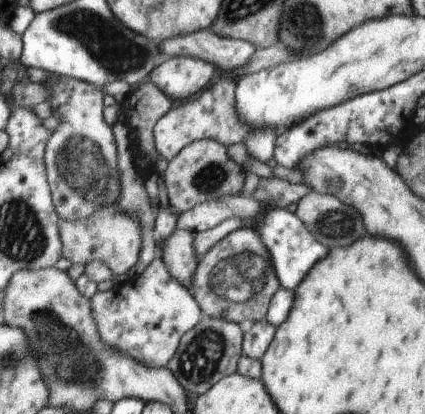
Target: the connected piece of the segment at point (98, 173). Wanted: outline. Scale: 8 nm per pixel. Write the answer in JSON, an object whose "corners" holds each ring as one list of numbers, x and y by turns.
{"corners":[[49,73,41,85,45,85,51,93,47,99,53,108,53,117,59,118,58,127,51,133,45,147,44,160,47,181,53,200,53,207,62,220,75,221,91,217,97,209,109,207,117,203,121,193,121,181,119,181,119,169,117,169,116,139,112,130,105,123,102,90,75,78,57,75,52,79,53,73]]}

